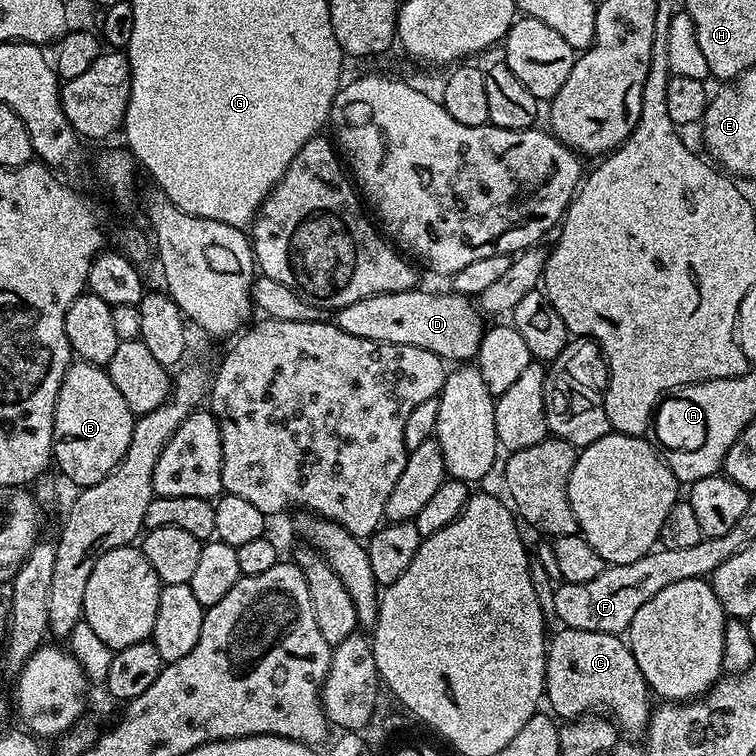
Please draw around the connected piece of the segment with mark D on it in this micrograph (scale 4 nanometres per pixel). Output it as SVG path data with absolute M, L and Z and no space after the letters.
M445 290L439 296L436 292L380 292L377 296L362 298L350 306L339 309L335 313L334 323L346 334L354 334L354 338L370 338L379 344L409 344L418 346L422 350L430 350L445 362L468 362L475 357L480 340L484 337L486 324L480 321L482 312L469 297L457 296L451 290Z

